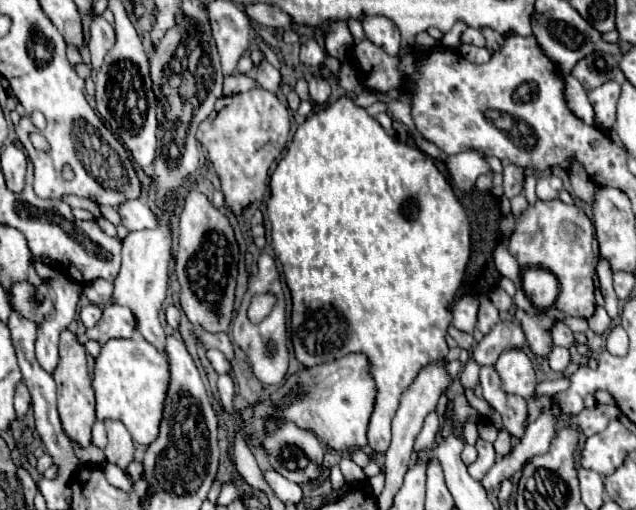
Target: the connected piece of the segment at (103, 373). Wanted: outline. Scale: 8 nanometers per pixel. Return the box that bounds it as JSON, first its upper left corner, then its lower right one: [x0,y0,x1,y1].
[93,336,169,446]

